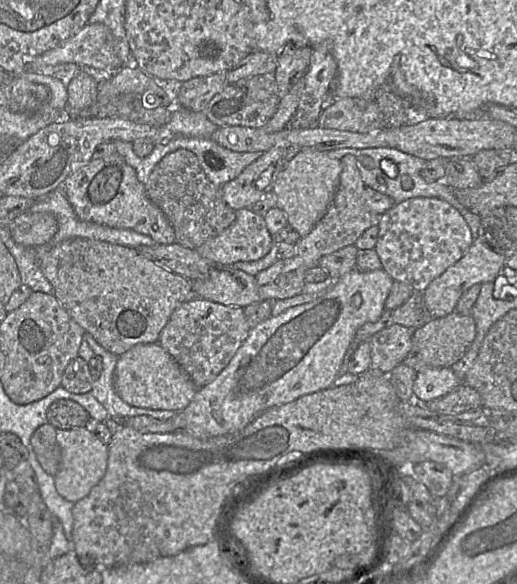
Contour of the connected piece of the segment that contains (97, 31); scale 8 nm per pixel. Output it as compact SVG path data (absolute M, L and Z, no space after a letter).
M102 23L89 24L67 39L63 44L48 50L25 64L26 72L40 72L47 66L62 63L74 63L81 67L96 67L98 69L119 70L122 61L118 55L118 46L110 29Z

